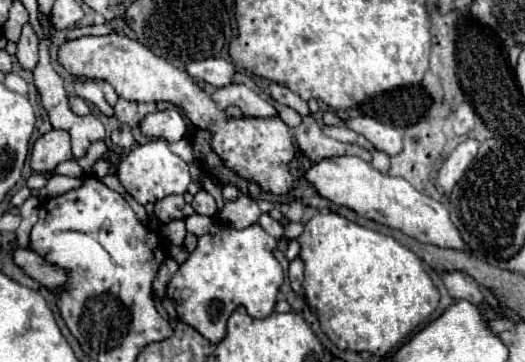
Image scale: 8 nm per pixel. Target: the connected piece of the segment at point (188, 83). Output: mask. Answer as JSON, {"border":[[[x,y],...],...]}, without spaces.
{"border":[[[115,32],[107,36],[85,36],[69,40],[59,48],[59,62],[73,76],[107,80],[115,88],[115,92],[125,100],[173,102],[179,110],[183,110],[183,114],[193,126],[211,132],[211,148],[229,170],[233,170],[235,174],[239,174],[249,182],[259,184],[263,190],[271,194],[287,194],[293,188],[297,180],[297,176],[293,174],[293,162],[297,158],[297,152],[313,160],[313,164],[331,156],[359,156],[365,162],[371,162],[373,158],[371,152],[363,146],[343,144],[339,140],[325,136],[311,114],[303,116],[301,124],[295,128],[287,126],[279,116],[271,118],[227,116],[227,112],[215,104],[211,94],[207,94],[193,76],[189,76],[183,68],[173,66],[165,58],[155,56],[141,42],[125,34]]]}

